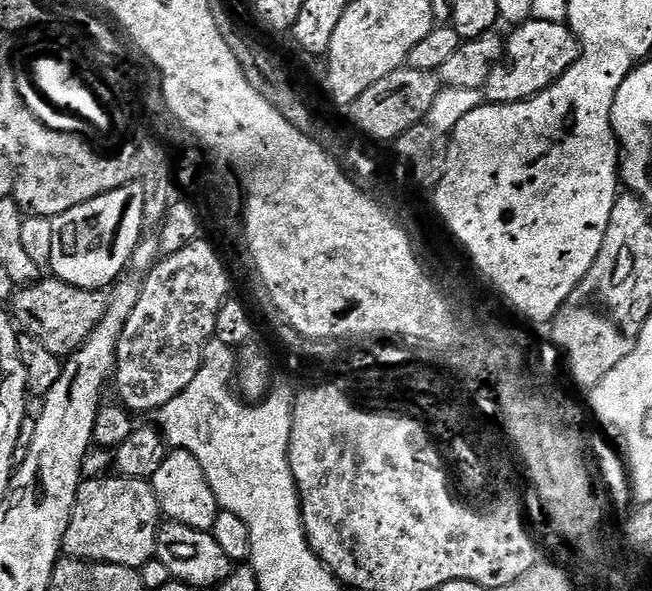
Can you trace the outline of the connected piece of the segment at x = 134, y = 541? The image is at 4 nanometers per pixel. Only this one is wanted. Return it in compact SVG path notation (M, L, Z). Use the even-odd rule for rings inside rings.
M111 475L105 480L85 479L81 483L70 526L66 526L62 552L74 560L117 564L139 570L156 555L156 536L162 523L158 498L149 481Z

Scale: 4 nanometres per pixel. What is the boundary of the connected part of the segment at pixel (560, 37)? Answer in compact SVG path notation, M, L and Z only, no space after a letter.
M529 18L517 24L506 36L506 54L490 78L486 78L482 89L485 101L490 104L517 104L544 92L580 57L580 40L567 23L540 21Z

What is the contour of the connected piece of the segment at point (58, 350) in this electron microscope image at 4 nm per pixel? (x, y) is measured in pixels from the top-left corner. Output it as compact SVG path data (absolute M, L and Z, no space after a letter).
M41 278L21 287L13 295L10 301L10 316L25 333L36 338L38 342L42 342L42 345L50 350L50 354L67 358L84 345L86 338L90 338L92 331L102 322L102 318L108 312L108 302L109 297L103 291L70 286L55 278Z

